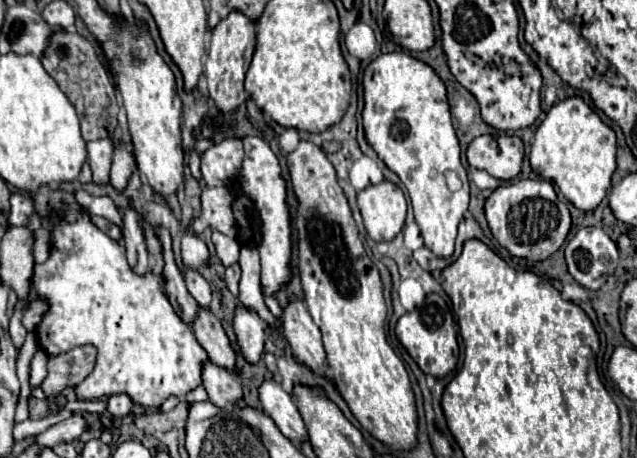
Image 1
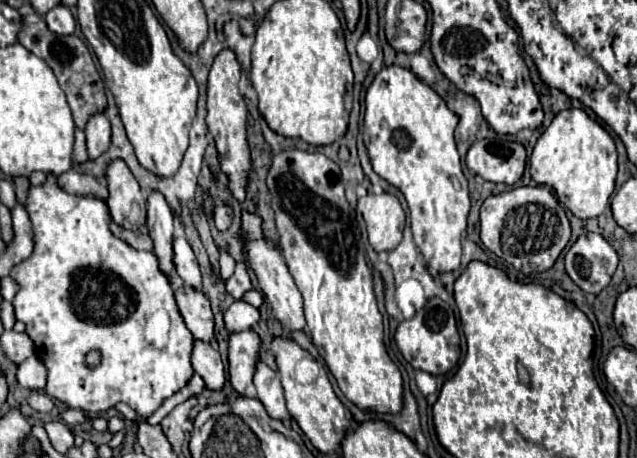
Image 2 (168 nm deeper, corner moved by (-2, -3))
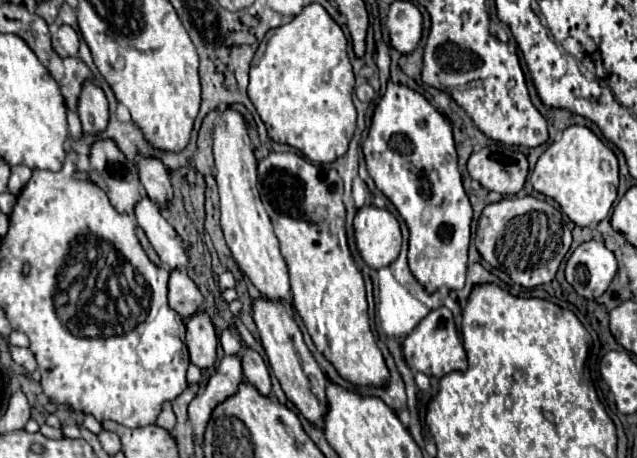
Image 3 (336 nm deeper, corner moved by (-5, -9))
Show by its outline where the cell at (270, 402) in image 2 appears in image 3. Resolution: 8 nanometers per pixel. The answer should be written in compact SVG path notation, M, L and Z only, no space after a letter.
M246 348L246 350L242 352L242 370L244 370L246 380L248 380L262 396L274 396L274 394L272 394L272 382L270 382L268 366L264 364L262 356L260 356L256 350Z

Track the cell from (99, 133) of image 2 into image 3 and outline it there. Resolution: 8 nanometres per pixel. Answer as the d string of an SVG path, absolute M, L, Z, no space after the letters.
M92 82L84 84L78 102L78 116L82 120L84 134L100 136L106 130L110 114L108 114L108 100L102 88L98 88Z

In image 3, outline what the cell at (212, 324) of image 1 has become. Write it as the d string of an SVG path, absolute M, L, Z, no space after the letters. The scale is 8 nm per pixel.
M178 270L178 272L170 272L168 302L170 302L170 308L174 308L182 318L190 318L198 310L202 310L204 298L196 288L196 284L190 280L190 276Z

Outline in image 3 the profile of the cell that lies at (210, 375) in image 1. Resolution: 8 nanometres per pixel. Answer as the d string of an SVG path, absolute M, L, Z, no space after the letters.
M198 312L196 316L186 320L186 344L190 350L192 364L202 370L214 366L218 338L206 312Z

